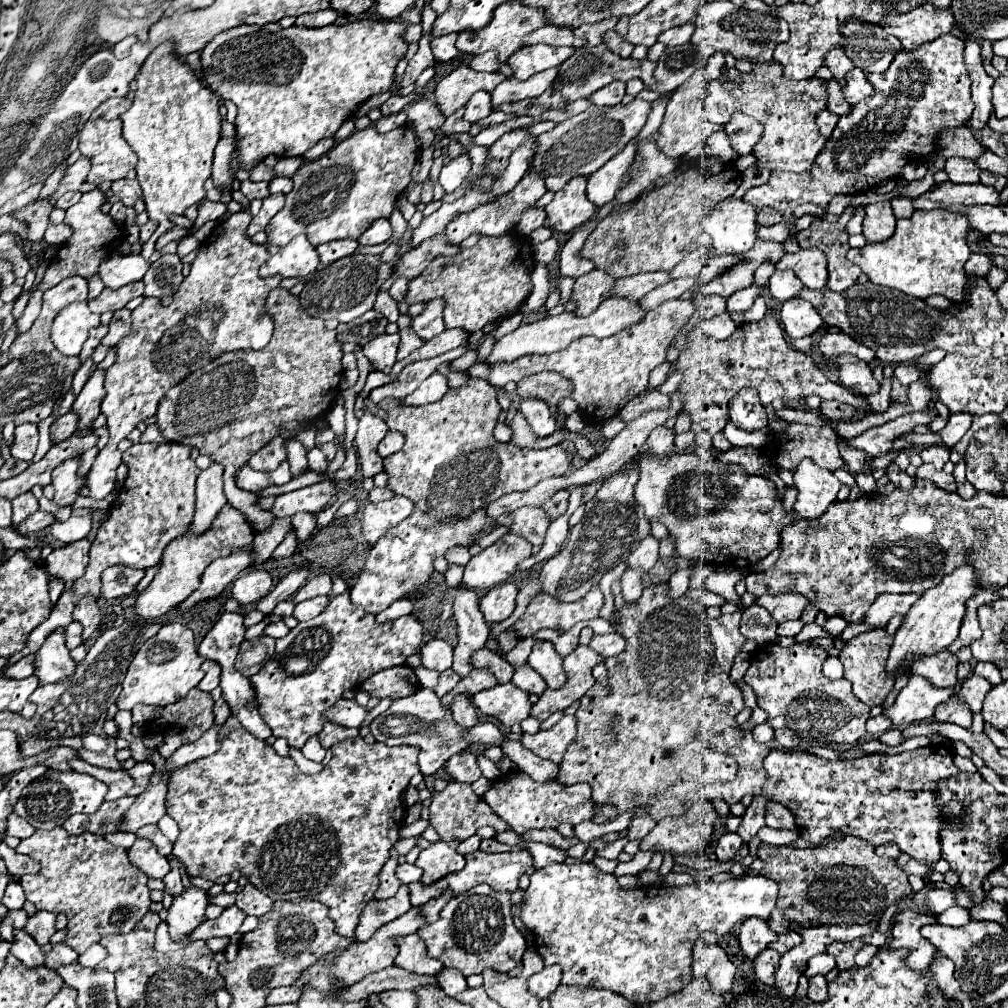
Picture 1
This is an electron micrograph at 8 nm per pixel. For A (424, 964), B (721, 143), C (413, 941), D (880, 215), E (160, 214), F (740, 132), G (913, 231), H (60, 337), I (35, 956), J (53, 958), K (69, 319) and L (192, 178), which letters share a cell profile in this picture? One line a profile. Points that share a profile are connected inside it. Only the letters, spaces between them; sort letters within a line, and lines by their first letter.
A C
B
D
E L
F
G
H K
I
J

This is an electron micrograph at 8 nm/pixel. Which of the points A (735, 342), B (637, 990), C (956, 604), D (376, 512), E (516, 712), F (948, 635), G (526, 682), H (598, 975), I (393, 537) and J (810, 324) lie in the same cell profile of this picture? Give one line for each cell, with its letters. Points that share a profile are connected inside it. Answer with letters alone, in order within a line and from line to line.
A
B H
C F
D
E
G
I
J

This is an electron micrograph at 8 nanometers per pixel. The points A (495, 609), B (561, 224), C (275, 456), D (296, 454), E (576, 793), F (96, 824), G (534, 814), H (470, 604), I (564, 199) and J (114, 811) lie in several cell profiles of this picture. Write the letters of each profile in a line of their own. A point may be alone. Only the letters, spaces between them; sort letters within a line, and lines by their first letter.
A
B I
C
D
E G
F J
H

